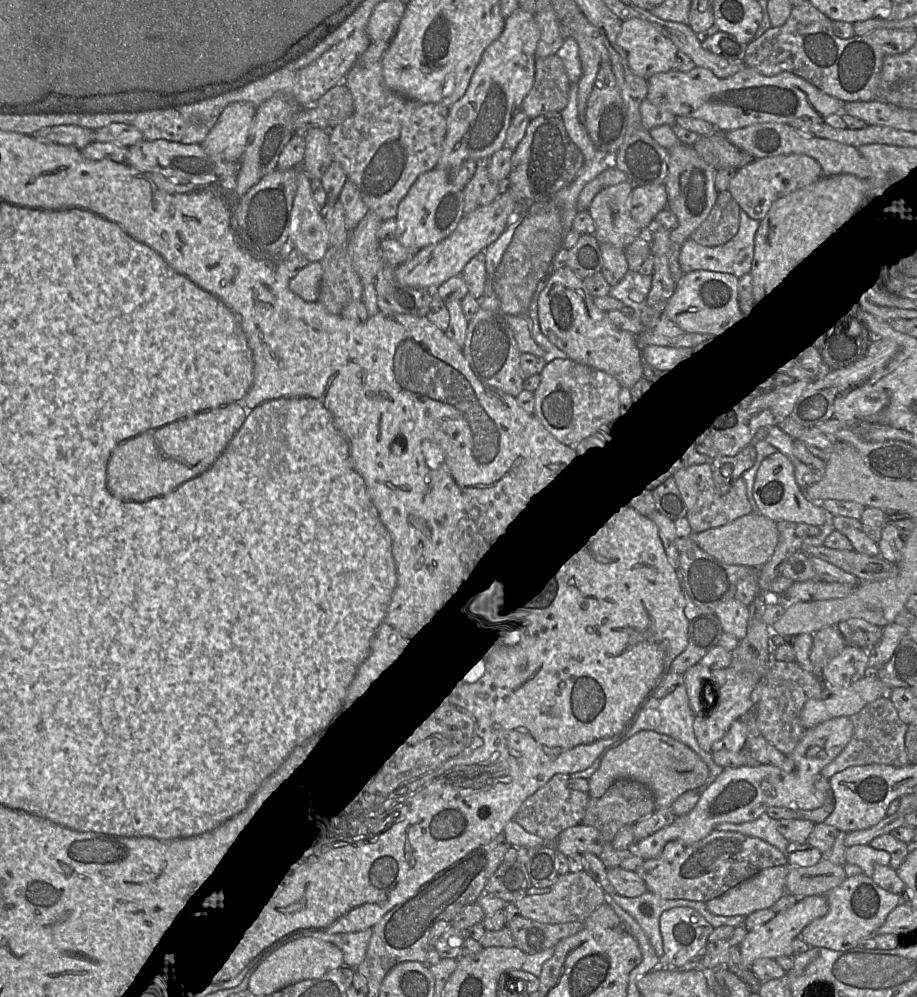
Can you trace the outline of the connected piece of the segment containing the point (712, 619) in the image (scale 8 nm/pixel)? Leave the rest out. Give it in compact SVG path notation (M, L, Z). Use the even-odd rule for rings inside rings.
M701 613L690 621L688 646L670 666L670 672L684 674L719 644L724 634L722 624L716 613Z

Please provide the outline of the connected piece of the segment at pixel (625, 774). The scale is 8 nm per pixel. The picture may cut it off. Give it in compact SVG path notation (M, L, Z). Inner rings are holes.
M642 730L609 749L602 757L600 767L588 779L590 798L601 797L617 780L627 778L646 785L653 793L655 808L671 808L672 803L683 793L702 787L709 775L706 763L687 745L667 736L650 730Z

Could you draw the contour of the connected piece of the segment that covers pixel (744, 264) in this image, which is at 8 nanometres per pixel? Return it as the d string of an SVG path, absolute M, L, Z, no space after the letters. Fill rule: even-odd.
M744 210L739 212L739 229L736 235L723 245L702 246L688 238L682 245L679 254L679 264L684 274L694 270L708 270L730 273L740 278L750 272L754 254L754 236L760 221L750 218Z

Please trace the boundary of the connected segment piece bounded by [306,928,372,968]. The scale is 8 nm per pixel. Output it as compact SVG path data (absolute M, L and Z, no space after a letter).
M372 928L352 933L312 932L308 934L306 936L312 936L336 945L343 952L343 965L357 968L366 956L367 947L372 936Z

